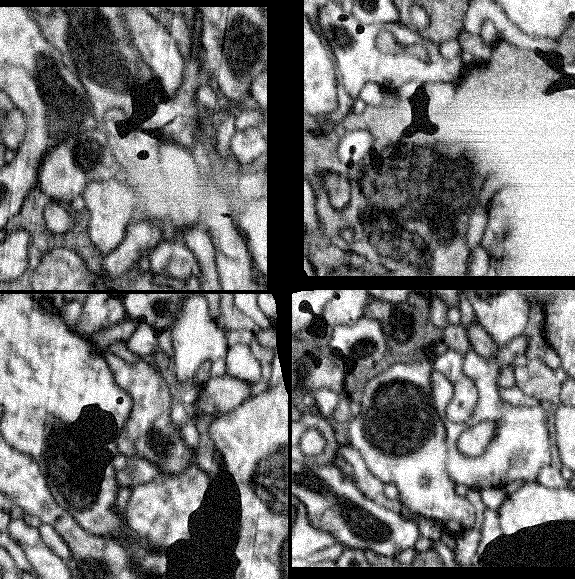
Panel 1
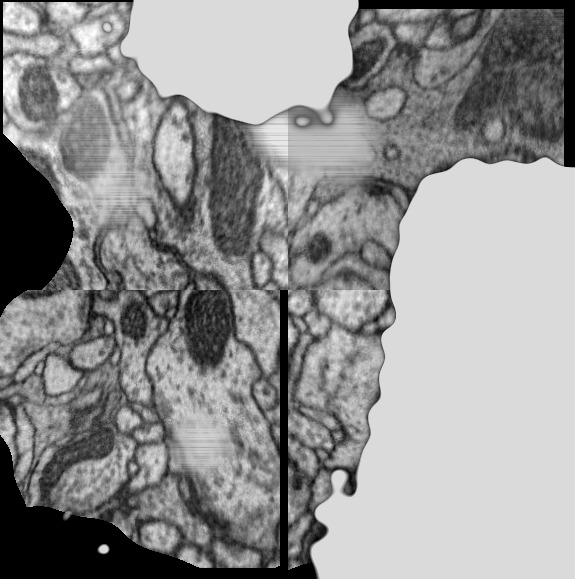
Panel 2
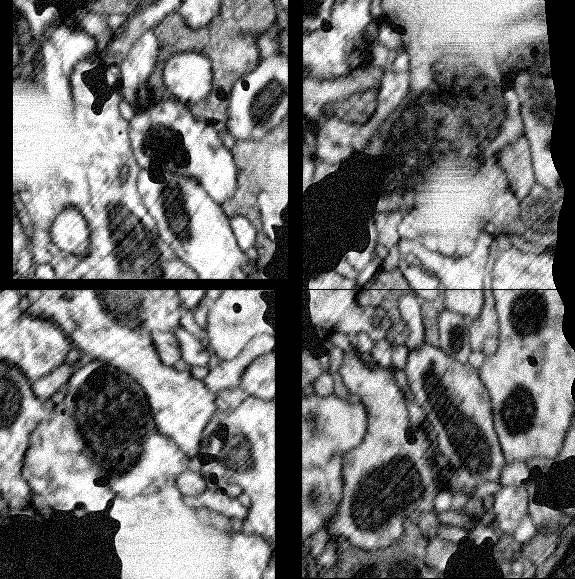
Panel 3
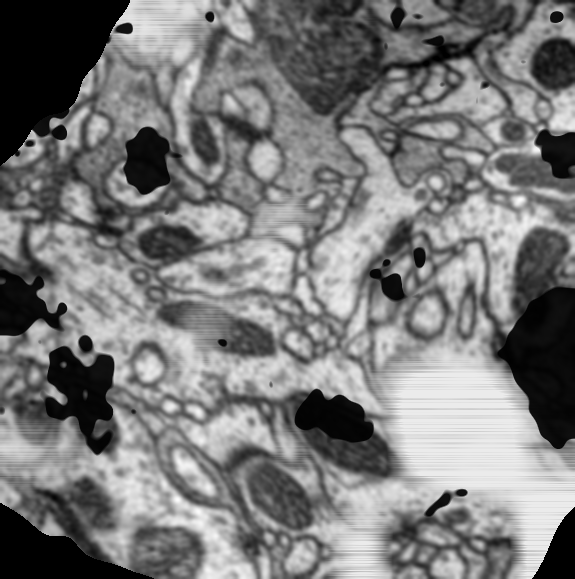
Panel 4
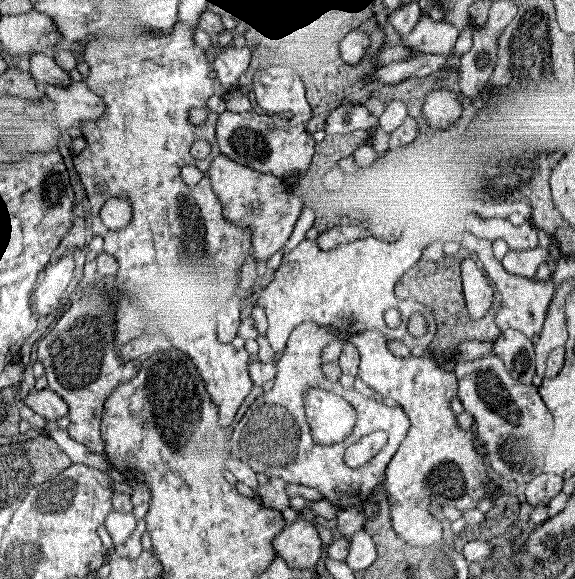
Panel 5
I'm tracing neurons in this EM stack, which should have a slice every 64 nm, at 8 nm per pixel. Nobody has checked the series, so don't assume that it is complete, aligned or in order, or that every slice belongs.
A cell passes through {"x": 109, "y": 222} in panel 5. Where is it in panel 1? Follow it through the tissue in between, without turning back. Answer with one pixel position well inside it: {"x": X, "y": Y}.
{"x": 158, "y": 48}

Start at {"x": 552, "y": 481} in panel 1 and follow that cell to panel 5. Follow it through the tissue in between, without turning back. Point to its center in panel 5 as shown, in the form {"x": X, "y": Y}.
{"x": 260, "y": 373}

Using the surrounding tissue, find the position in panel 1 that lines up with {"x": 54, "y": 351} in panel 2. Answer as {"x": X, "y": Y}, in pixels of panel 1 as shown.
{"x": 256, "y": 397}

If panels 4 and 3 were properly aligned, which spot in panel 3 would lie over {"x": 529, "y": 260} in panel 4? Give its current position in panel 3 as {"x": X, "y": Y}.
{"x": 394, "y": 475}

